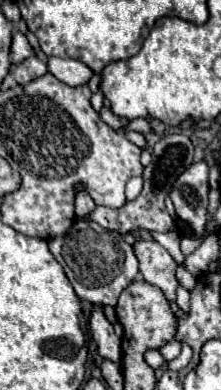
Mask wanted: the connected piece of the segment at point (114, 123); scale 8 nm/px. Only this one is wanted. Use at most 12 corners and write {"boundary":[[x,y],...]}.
{"boundary":[[102,107],[98,115],[112,129],[120,129],[128,123],[118,119],[108,107]]}

